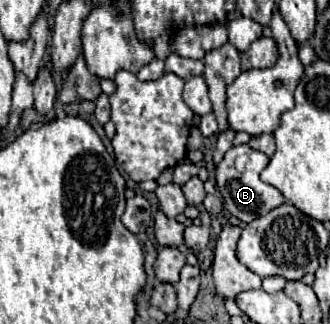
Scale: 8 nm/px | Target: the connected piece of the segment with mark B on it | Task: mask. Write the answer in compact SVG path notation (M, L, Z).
M242 144L242 146L232 146L226 152L220 166L216 168L216 180L218 180L216 186L224 198L224 206L230 214L238 216L242 222L252 222L252 220L268 214L272 208L286 202L278 188L264 184L260 180L260 172L268 166L268 162L270 162L270 158L266 154L260 154L260 152L252 150L248 144Z

